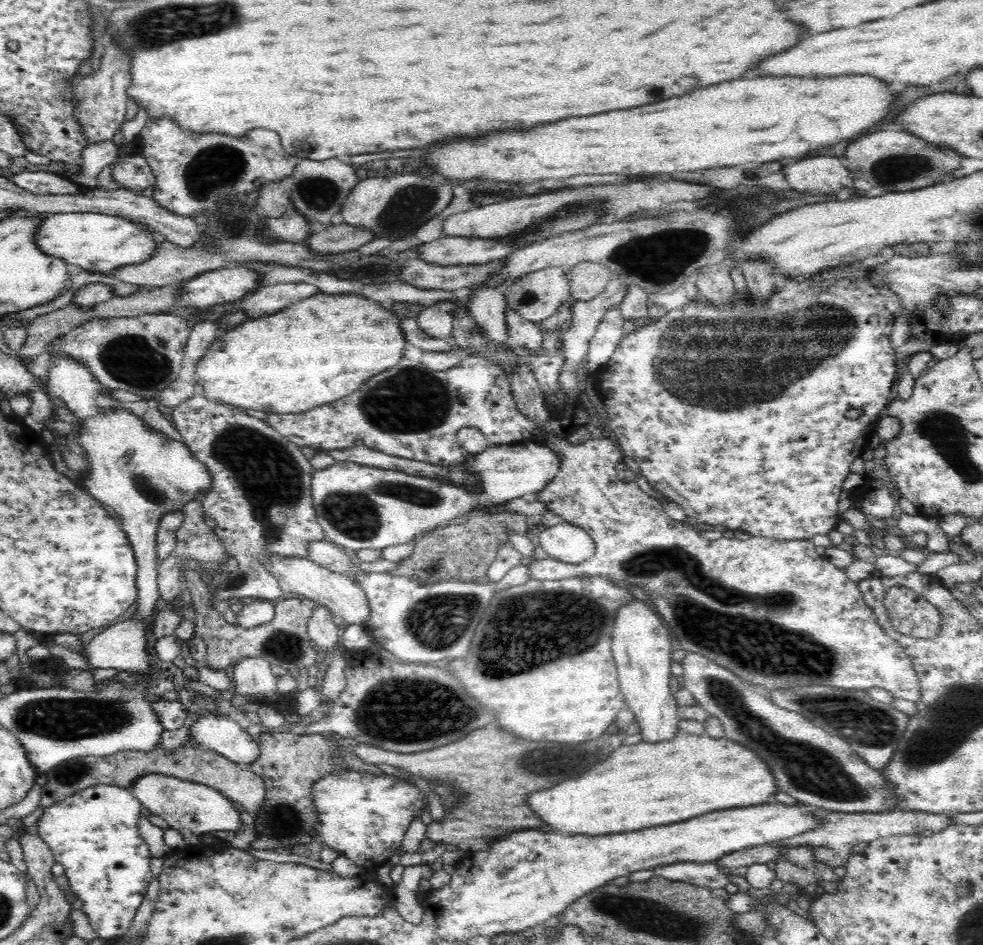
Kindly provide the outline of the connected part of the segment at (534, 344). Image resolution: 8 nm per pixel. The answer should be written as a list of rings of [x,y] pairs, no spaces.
[[[506,309],[505,321],[511,344],[515,347],[522,346],[530,354],[546,352],[542,347],[542,331],[537,323],[531,323],[515,310]]]

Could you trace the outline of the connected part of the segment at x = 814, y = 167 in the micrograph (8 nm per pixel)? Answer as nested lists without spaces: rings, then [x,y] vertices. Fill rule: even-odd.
[[[816,156],[804,158],[786,166],[786,180],[796,190],[812,190],[814,186],[824,186],[824,194],[836,194],[854,188],[852,173],[842,165],[840,158]]]

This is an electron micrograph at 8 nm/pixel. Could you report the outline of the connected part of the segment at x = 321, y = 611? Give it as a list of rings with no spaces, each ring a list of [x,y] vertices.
[[[318,605],[308,622],[309,638],[314,640],[320,648],[329,652],[330,648],[334,648],[340,642],[340,633],[341,626],[331,610],[324,605]]]

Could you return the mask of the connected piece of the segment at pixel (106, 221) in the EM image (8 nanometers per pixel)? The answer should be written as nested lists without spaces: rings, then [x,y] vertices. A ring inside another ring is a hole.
[[[102,212],[52,213],[39,220],[35,243],[47,256],[62,259],[75,271],[108,273],[123,267],[144,262],[155,255],[162,238],[148,226]]]

